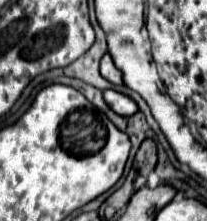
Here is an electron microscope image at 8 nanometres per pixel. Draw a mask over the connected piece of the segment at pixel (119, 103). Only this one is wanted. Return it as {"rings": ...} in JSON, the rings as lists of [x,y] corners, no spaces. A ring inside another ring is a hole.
{"rings":[[[105,90],[105,92],[103,92],[103,98],[105,98],[105,102],[109,104],[109,108],[111,108],[113,112],[117,112],[119,116],[129,118],[129,116],[133,116],[133,114],[139,110],[137,104],[135,104],[129,96],[125,96],[125,94],[117,92],[117,90]]]}

